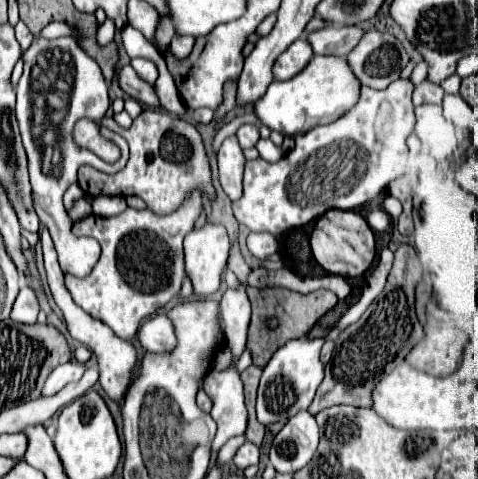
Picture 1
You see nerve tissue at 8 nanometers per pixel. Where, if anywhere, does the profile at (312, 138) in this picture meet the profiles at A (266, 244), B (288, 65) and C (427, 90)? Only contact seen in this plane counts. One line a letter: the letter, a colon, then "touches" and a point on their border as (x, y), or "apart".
A: touches (264, 232)
B: apart
C: touches (411, 96)

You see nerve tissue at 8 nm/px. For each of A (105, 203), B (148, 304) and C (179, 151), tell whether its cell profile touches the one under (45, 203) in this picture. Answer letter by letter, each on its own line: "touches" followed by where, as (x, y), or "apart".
A: apart
B: touches (96, 261)
C: touches (101, 170)

